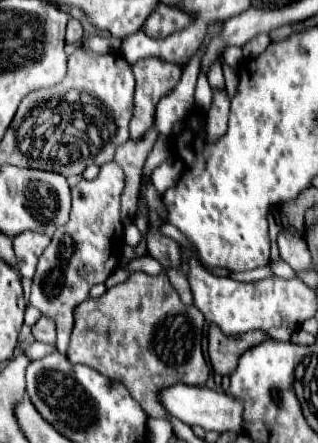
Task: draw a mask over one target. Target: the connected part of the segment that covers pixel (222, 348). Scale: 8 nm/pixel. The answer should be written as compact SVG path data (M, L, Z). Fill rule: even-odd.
M209 325L209 359L219 375L229 375L237 367L237 359L243 351L267 339L261 331L251 331L243 335L225 335L217 325Z

